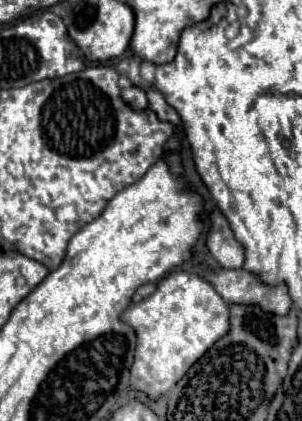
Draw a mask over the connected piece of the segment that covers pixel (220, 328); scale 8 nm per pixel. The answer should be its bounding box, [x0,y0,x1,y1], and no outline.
[120,272,228,400]

